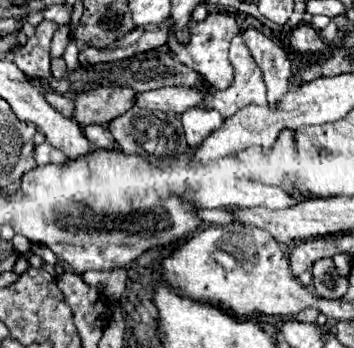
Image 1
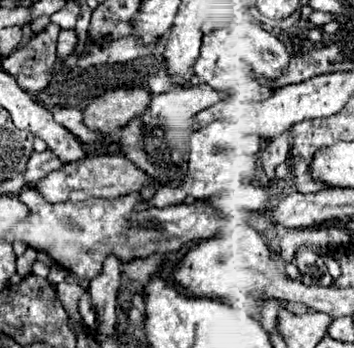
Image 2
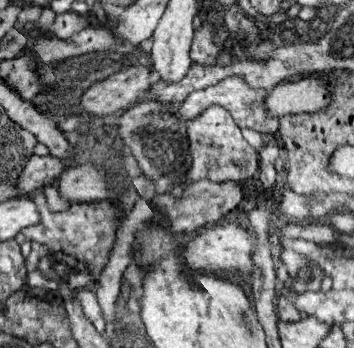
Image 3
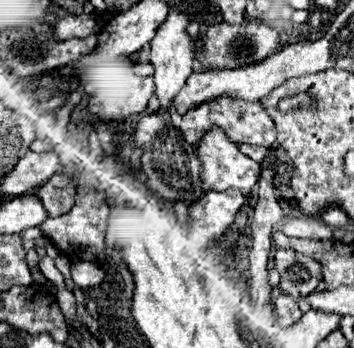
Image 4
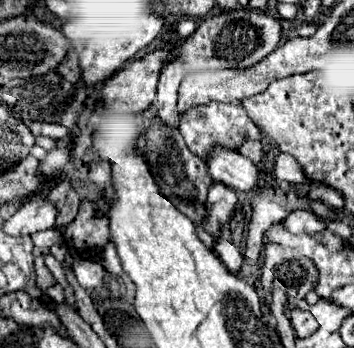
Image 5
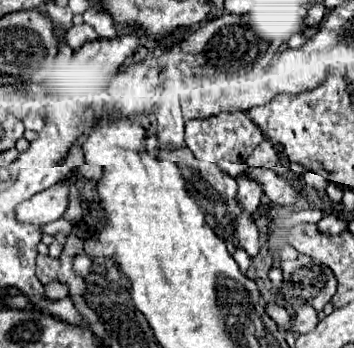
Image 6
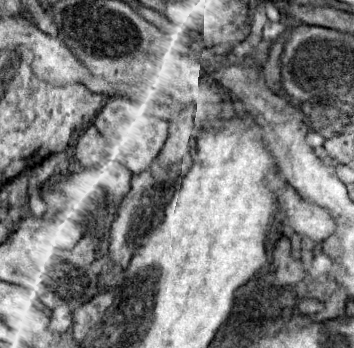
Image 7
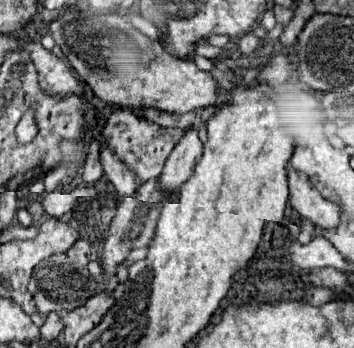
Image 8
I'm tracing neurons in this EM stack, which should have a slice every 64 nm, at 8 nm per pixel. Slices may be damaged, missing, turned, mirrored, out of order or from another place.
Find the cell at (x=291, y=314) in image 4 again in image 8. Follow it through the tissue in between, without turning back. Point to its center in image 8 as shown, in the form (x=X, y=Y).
(x=53, y=324)

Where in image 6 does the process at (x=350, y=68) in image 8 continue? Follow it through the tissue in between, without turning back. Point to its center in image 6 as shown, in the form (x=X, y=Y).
(x=22, y=48)

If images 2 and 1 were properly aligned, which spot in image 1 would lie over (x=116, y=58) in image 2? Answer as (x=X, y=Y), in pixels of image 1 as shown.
(x=107, y=56)

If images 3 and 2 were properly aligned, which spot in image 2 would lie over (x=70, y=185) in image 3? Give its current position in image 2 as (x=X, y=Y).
(x=66, y=183)

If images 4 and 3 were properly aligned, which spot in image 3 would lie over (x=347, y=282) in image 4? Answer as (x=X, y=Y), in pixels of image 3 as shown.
(x=345, y=286)

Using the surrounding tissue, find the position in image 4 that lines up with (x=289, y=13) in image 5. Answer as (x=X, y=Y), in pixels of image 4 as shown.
(x=293, y=18)

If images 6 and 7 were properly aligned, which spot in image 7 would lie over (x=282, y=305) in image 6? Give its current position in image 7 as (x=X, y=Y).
(x=85, y=300)

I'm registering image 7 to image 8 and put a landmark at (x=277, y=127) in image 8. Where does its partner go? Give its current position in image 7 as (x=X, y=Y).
(x=265, y=140)

